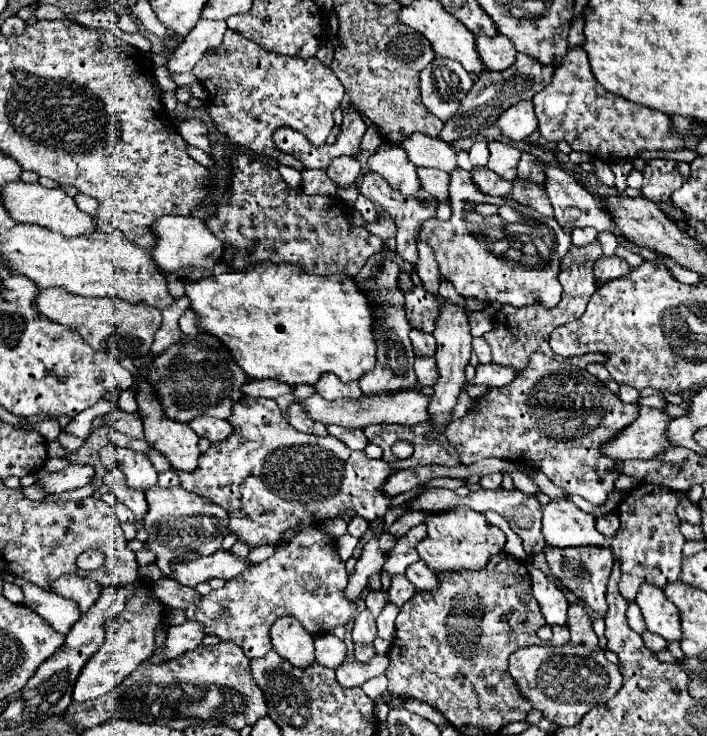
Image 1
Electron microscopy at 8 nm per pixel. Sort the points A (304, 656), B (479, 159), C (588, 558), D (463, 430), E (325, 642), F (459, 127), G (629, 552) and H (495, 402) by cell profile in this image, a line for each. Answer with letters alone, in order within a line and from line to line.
A
B
C
D H
E
F
G

